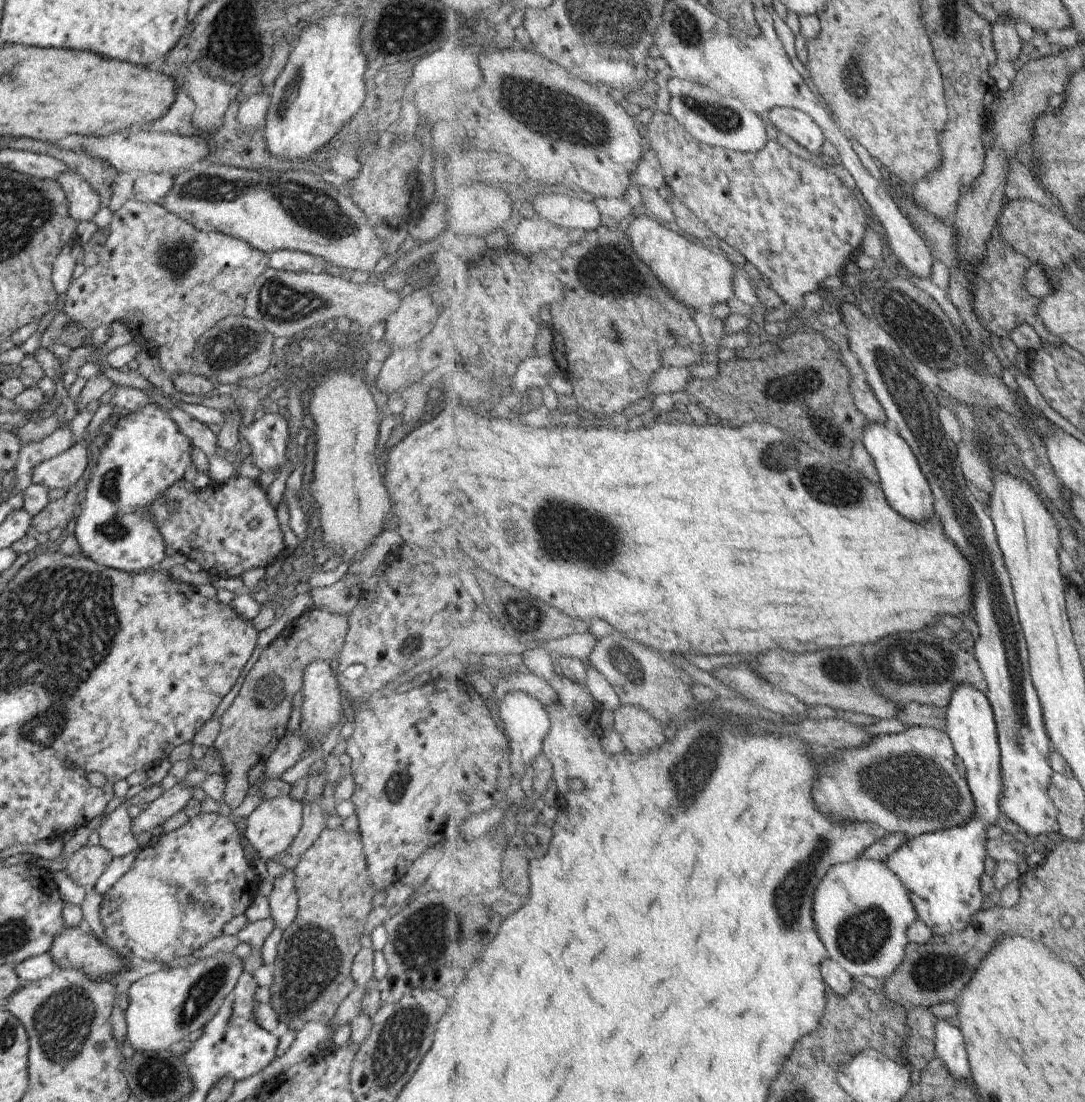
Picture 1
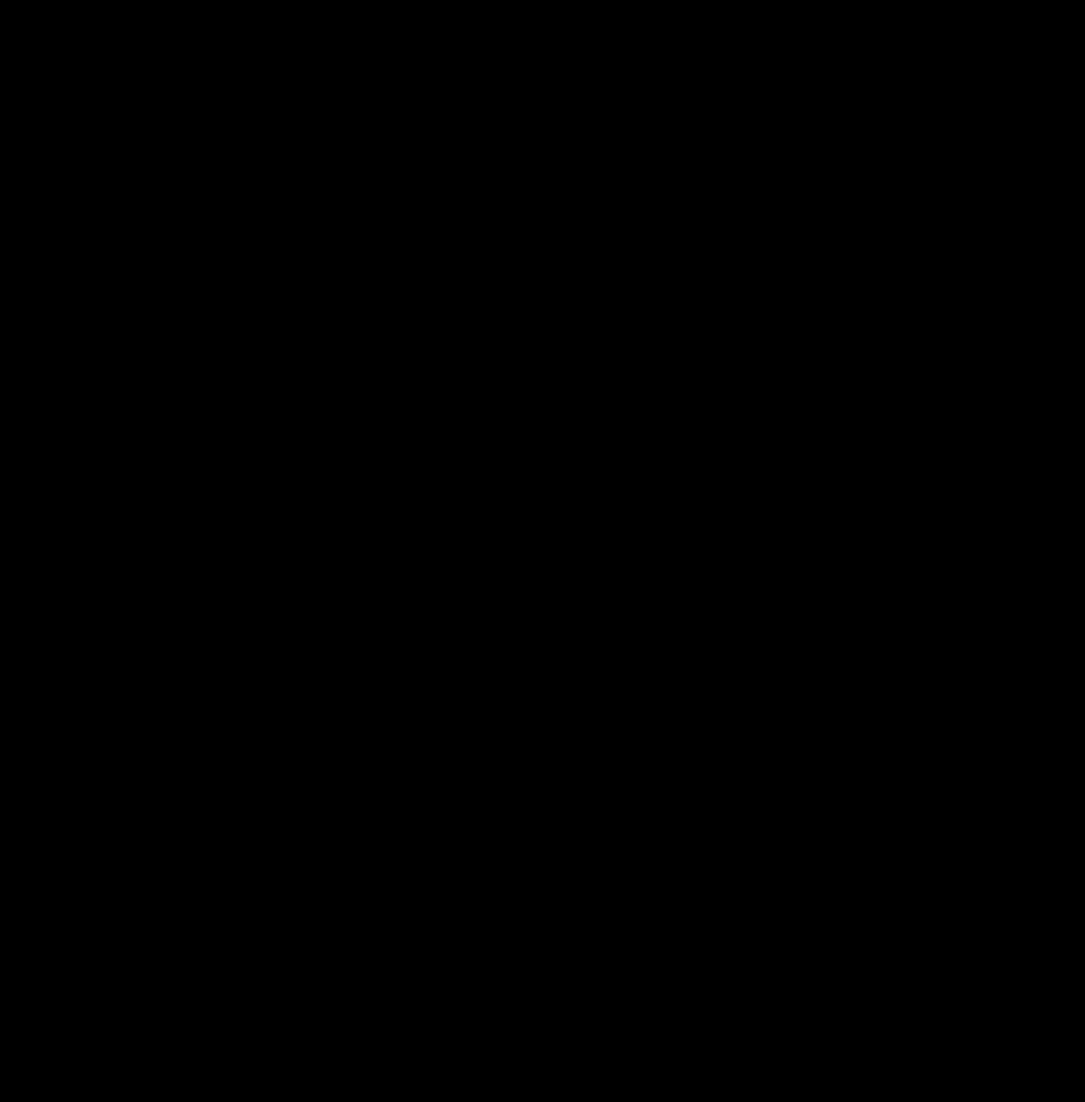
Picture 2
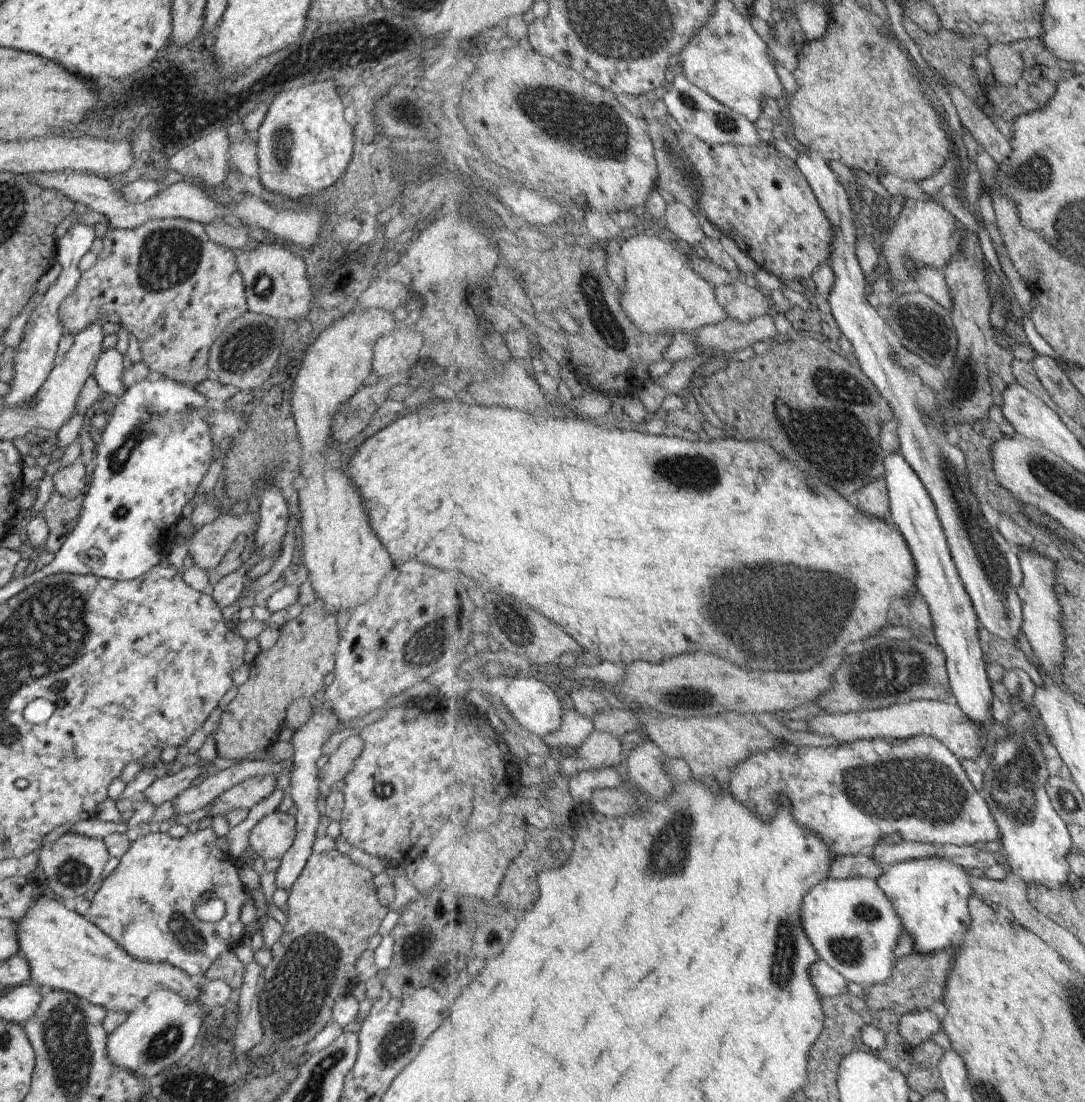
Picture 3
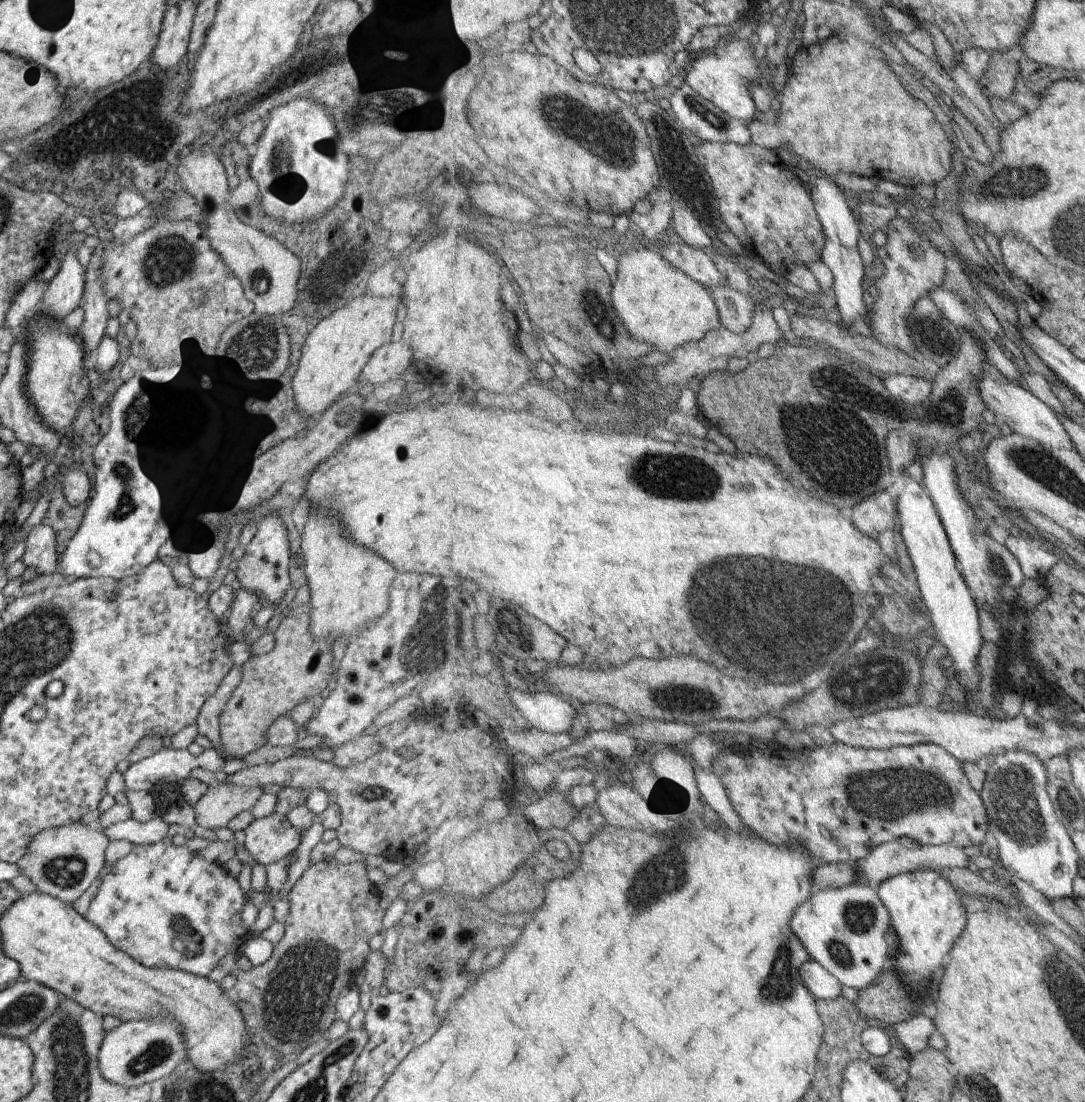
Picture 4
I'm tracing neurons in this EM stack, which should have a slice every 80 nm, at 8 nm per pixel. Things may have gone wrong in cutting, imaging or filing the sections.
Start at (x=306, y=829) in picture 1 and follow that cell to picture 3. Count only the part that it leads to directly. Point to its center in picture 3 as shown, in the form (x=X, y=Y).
(x=340, y=763)

